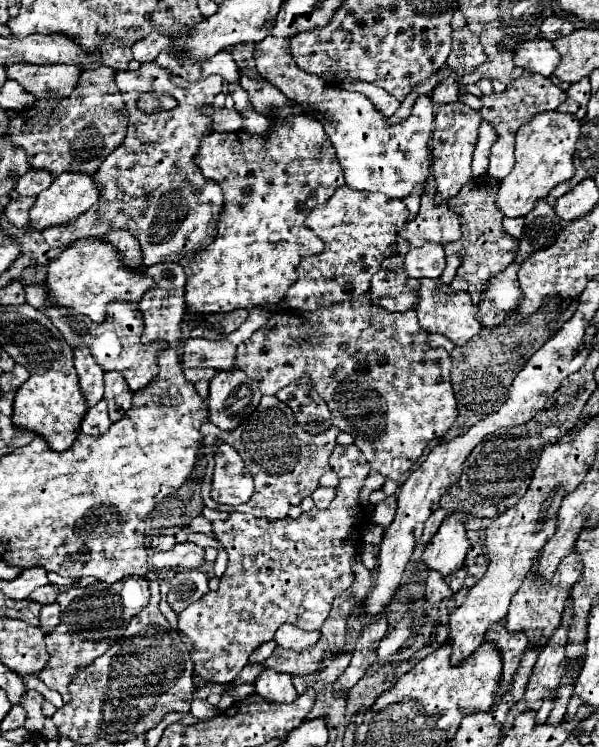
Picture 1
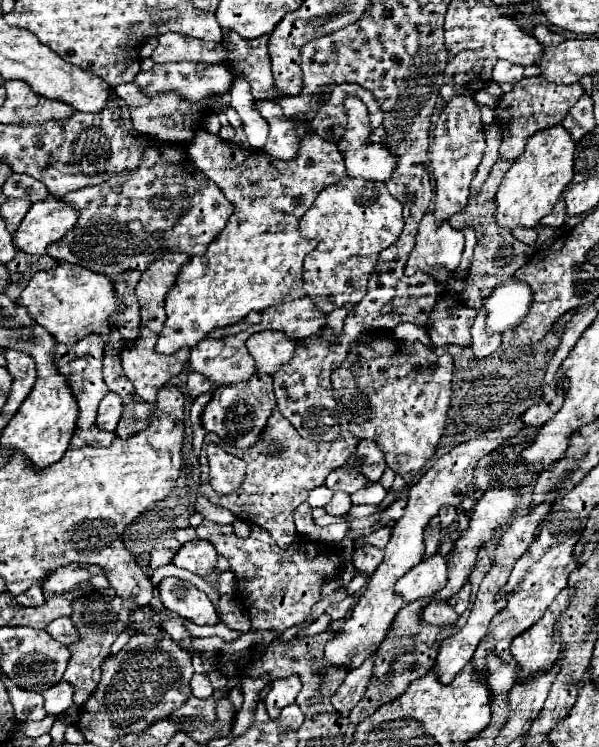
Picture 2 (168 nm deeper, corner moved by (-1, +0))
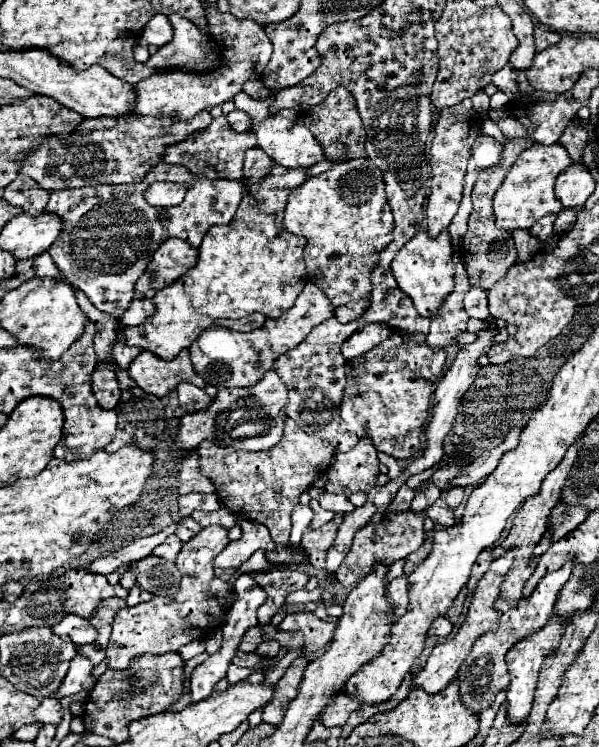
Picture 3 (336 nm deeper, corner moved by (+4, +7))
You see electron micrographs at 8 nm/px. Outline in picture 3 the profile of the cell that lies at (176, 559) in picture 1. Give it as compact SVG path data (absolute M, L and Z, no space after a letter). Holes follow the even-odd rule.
M207 526L193 540L183 544L175 564L181 572L181 590L174 595L155 596L148 602L133 608L123 608L113 620L113 634L107 644L107 668L127 670L131 660L143 654L167 654L179 652L181 646L205 640L209 632L223 626L223 616L235 602L233 586L213 574L213 558L229 544L229 530L223 526ZM187 630L199 630L195 634L181 634Z

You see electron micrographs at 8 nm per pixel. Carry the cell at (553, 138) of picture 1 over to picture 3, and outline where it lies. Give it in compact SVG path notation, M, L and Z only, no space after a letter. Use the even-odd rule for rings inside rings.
M533 144L531 148L521 152L519 158L515 160L515 164L511 166L509 174L505 176L505 182L493 196L495 224L507 232L513 232L519 228L529 230L539 218L543 218L547 214L559 214L563 210L563 204L555 198L553 186L555 186L557 176L567 166L571 166L571 162L573 160L569 158L567 150L561 144L551 144L551 146Z

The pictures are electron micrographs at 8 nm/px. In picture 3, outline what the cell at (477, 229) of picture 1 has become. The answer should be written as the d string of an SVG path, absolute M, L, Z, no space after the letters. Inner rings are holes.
M515 138L511 140L509 144L505 144L505 150L503 150L503 158L495 164L495 166L489 166L485 168L479 178L477 178L477 184L473 188L473 212L469 216L469 230L467 234L463 236L463 242L461 242L461 258L463 258L463 264L465 264L465 270L469 274L469 280L471 280L471 286L477 286L481 290L489 290L499 278L503 278L503 274L507 274L507 270L515 264L517 260L517 250L515 250L515 244L513 244L513 238L509 232L505 230L499 230L495 226L495 220L493 220L493 194L497 192L497 188L503 184L503 178L507 176L509 168L513 166L515 158L535 142L531 142L531 138Z

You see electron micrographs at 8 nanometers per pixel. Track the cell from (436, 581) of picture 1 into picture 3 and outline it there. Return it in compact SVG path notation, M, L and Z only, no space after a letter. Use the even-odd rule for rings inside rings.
M437 618L433 620L431 628L429 628L429 636L449 636L453 624L447 618Z

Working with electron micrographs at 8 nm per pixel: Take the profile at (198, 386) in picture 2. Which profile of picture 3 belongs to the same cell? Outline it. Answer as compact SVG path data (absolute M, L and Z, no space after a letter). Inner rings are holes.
M181 382L177 386L177 394L179 394L179 406L183 412L199 412L211 404L211 398L207 396L207 392L203 388L191 386L189 382Z

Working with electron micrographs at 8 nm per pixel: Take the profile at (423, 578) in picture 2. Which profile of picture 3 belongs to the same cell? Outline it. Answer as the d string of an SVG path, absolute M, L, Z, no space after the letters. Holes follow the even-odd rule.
M407 576L395 578L387 586L387 600L391 602L393 618L399 620L405 614L405 608L407 608Z

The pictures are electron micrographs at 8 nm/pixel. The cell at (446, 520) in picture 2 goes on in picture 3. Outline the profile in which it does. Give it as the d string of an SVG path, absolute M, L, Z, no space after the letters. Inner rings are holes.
M451 488L451 490L443 490L441 492L441 498L451 506L451 508L457 508L461 502L463 502L463 488Z

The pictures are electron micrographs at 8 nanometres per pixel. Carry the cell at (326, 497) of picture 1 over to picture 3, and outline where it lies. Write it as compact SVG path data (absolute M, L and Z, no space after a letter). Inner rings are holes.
M323 494L323 498L319 500L319 504L321 504L321 508L325 508L325 510L343 512L343 514L347 514L349 510L355 508L355 506L347 500L347 496L343 496L343 494Z

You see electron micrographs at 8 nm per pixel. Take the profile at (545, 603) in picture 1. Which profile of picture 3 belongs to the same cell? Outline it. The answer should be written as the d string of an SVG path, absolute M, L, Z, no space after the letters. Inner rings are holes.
M553 616L539 632L535 632L533 636L517 642L509 652L507 652L507 666L509 666L509 676L511 676L511 684L507 690L507 720L511 724L523 724L531 712L531 702L533 702L533 694L537 688L537 678L539 678L539 670L543 664L543 658L547 658L551 654L551 650L555 650L555 646L559 646L559 638L563 636L563 626L561 626L561 618Z

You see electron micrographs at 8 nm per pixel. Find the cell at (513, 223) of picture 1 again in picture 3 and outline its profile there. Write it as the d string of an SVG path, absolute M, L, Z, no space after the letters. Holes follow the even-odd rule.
M515 230L513 240L517 246L517 262L527 262L527 258L533 258L539 252L541 242L529 234L529 230Z

